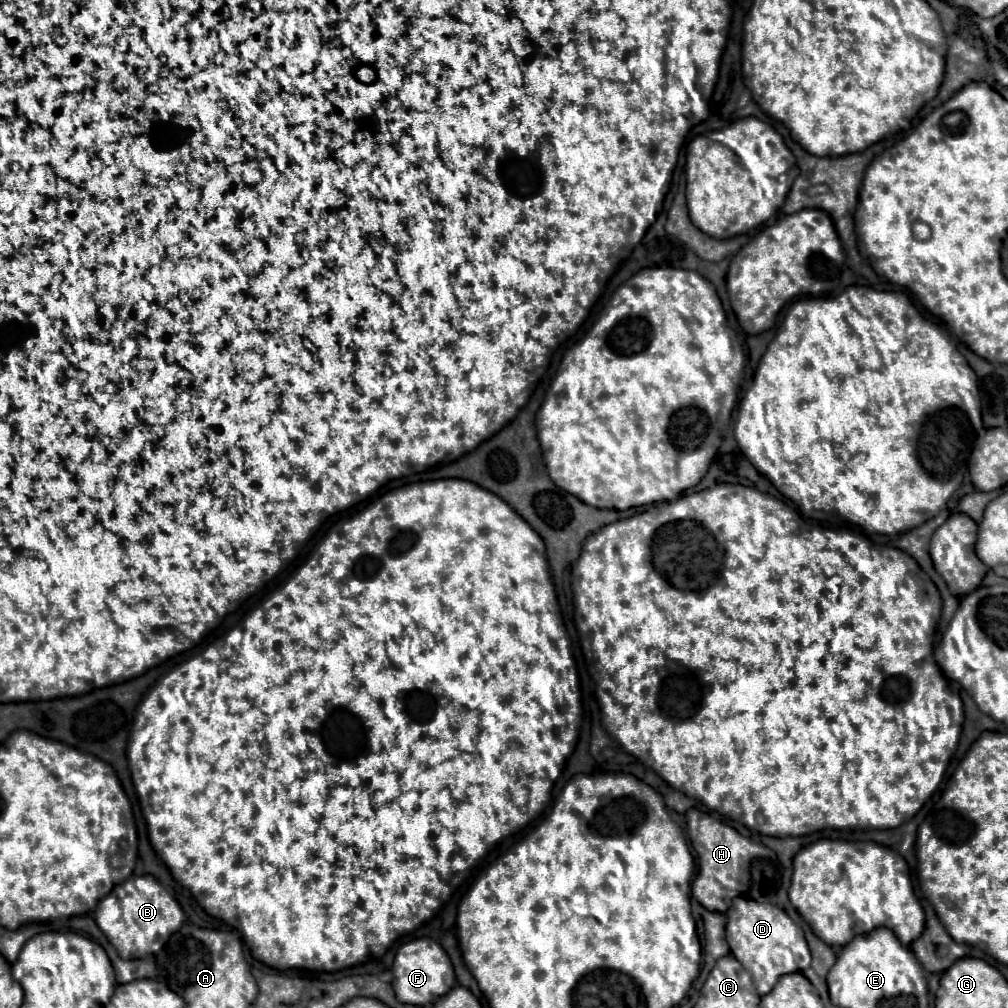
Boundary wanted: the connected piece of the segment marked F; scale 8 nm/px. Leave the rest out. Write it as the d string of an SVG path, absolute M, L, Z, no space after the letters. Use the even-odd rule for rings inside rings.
M430 937L413 939L410 943L404 943L396 953L396 959L392 965L392 975L394 975L392 987L396 991L396 999L402 1003L412 1003L412 1005L434 1003L438 997L446 995L456 985L450 957Z

